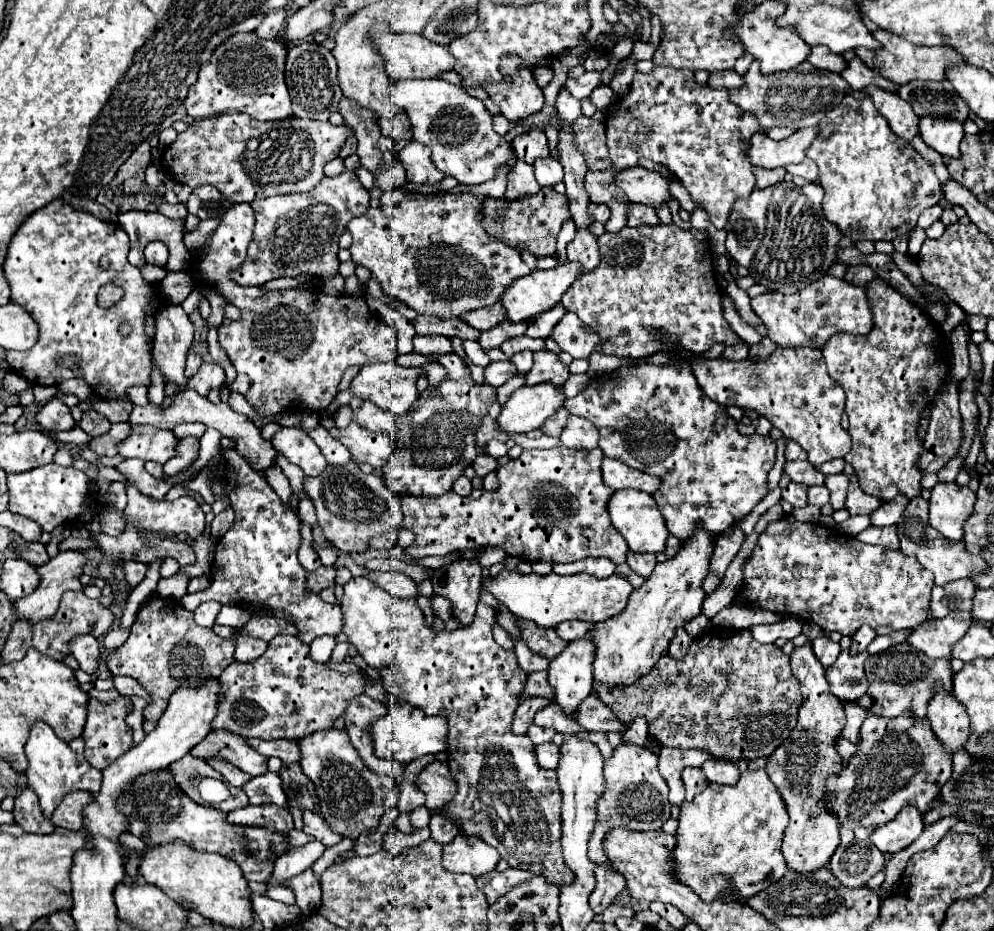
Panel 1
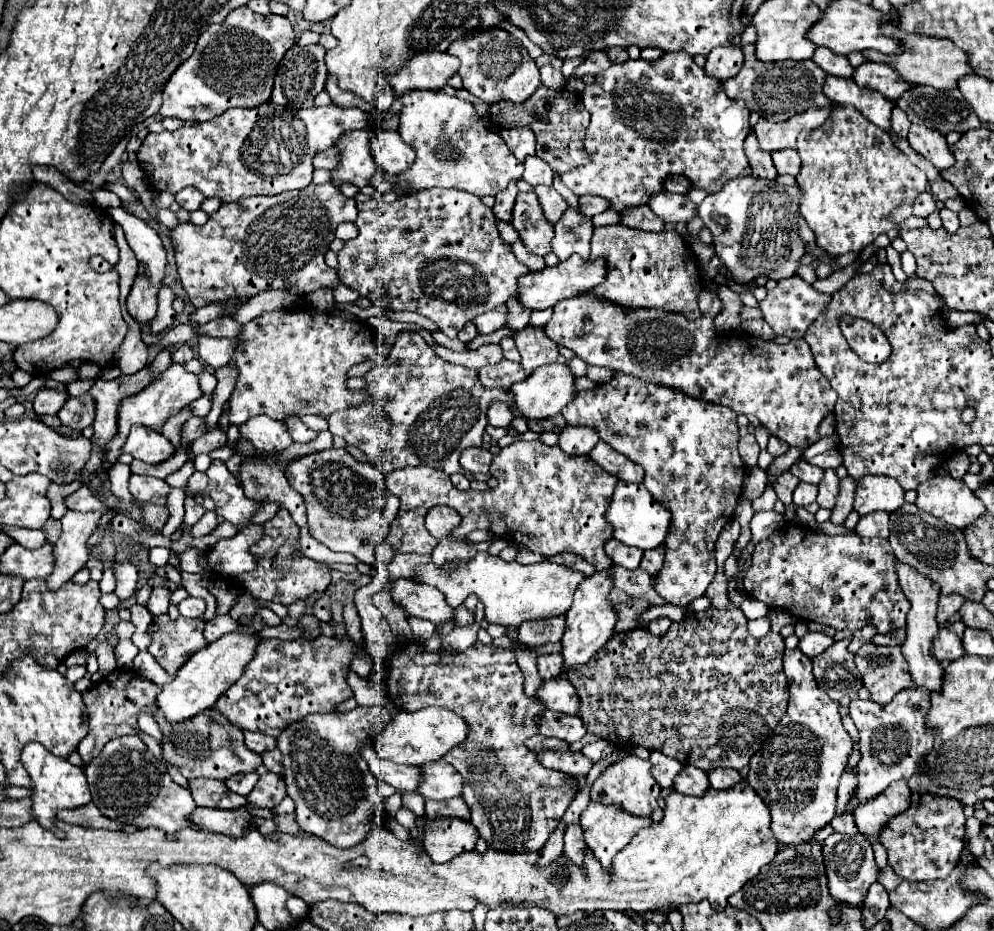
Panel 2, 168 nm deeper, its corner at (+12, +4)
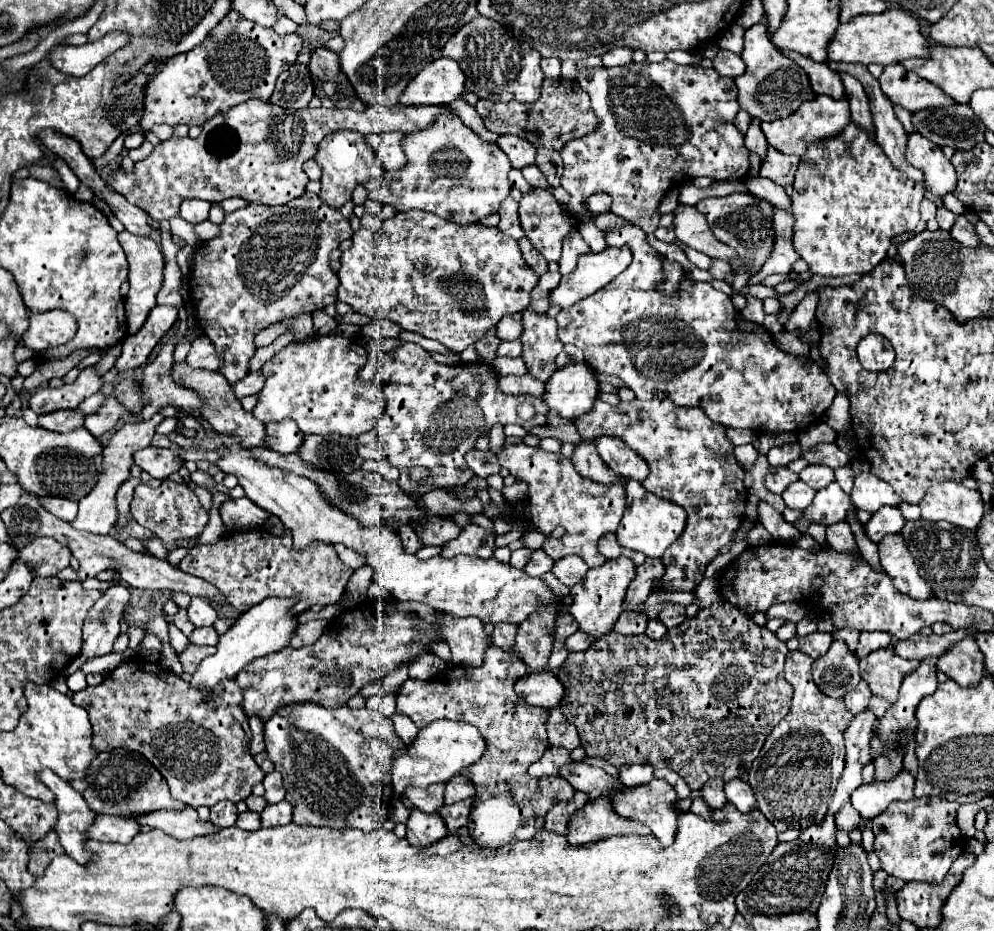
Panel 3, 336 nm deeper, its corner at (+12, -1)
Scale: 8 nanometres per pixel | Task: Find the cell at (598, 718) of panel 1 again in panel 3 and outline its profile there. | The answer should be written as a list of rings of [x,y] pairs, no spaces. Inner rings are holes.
[[[540,671],[516,679],[516,693],[530,705],[552,709],[560,705],[564,687],[552,671]]]

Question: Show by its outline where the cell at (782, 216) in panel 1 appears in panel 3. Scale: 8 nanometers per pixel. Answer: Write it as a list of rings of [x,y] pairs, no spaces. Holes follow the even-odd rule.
[[[734,193],[728,197],[708,197],[694,205],[708,221],[712,233],[722,241],[728,243],[738,251],[738,261],[732,261],[734,273],[748,273],[756,275],[764,261],[768,259],[772,247],[774,247],[774,231],[772,231],[772,205],[768,201],[762,201],[750,193]]]

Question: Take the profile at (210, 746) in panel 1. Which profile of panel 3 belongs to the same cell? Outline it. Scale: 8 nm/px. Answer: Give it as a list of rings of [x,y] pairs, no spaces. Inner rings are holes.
[[[136,655],[110,671],[100,685],[74,693],[72,701],[84,707],[90,715],[96,751],[122,747],[144,755],[168,781],[172,797],[194,809],[200,805],[212,807],[226,799],[232,803],[244,801],[248,795],[252,795],[252,787],[262,783],[266,775],[248,751],[248,739],[252,735],[248,717],[240,707],[242,691],[236,679],[224,679],[224,683],[216,687],[216,695],[212,695],[212,699],[204,699],[200,691],[192,689],[190,683],[182,681],[170,669],[164,669],[152,661],[144,661],[140,655]]]

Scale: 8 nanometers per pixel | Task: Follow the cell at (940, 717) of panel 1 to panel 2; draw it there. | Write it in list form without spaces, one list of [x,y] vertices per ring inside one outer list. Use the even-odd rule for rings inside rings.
[[[896,562],[896,570],[898,570],[898,580],[900,580],[900,586],[906,594],[906,598],[910,600],[912,608],[908,612],[908,618],[906,618],[906,640],[902,642],[902,654],[906,658],[906,662],[910,664],[910,674],[912,674],[912,680],[918,688],[926,688],[928,692],[940,692],[940,686],[942,686],[942,676],[944,676],[944,670],[942,666],[938,664],[938,660],[930,654],[930,646],[932,646],[932,638],[936,636],[938,632],[938,622],[936,622],[936,602],[938,602],[938,594],[940,594],[940,588],[932,582],[928,582],[928,578],[924,578],[922,574],[914,572],[910,566],[902,564],[902,562]]]

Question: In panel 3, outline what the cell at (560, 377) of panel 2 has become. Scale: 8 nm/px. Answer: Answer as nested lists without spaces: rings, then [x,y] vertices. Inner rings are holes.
[[[586,361],[558,369],[546,383],[544,403],[560,417],[576,419],[592,409],[600,393],[596,371]]]

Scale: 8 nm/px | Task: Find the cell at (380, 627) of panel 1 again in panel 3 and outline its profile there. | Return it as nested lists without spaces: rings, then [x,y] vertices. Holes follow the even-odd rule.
[[[492,645],[492,649],[486,651],[484,667],[478,667],[478,669],[474,669],[474,667],[446,669],[442,675],[438,675],[430,681],[408,679],[400,687],[398,697],[396,697],[396,713],[402,713],[402,715],[410,717],[418,729],[422,729],[432,721],[446,718],[458,721],[460,719],[466,721],[466,723],[472,723],[482,731],[482,735],[488,743],[486,755],[476,763],[476,767],[470,767],[468,771],[462,771],[462,775],[468,777],[476,785],[478,801],[474,805],[476,809],[472,809],[472,813],[470,813],[470,823],[468,825],[470,825],[470,833],[472,833],[474,841],[484,845],[484,847],[502,847],[504,843],[532,839],[536,835],[536,831],[540,831],[544,827],[544,817],[546,817],[548,809],[554,807],[554,803],[566,801],[574,795],[574,787],[562,777],[532,779],[528,775],[528,765],[538,761],[542,757],[542,753],[548,749],[548,737],[546,737],[548,711],[524,703],[514,693],[514,681],[518,677],[522,677],[524,673],[526,673],[526,667],[516,655],[500,651],[498,647]]]

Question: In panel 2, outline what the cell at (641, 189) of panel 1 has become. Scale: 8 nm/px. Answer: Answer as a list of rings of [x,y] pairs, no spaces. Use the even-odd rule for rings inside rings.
[[[660,190],[658,194],[650,194],[648,206],[656,216],[660,216],[664,222],[670,224],[678,224],[678,222],[686,224],[696,216],[694,204],[686,196],[670,194],[666,190]]]

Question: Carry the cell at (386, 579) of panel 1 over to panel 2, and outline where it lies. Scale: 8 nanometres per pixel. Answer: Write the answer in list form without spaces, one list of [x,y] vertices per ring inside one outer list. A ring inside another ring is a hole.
[[[394,578],[390,582],[392,600],[400,604],[410,616],[430,620],[432,624],[452,620],[452,608],[446,604],[440,590],[424,586],[422,582],[412,582],[408,578]]]

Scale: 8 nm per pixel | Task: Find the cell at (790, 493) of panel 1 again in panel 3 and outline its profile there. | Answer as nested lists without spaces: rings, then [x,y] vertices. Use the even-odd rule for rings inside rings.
[[[770,467],[768,475],[766,475],[766,489],[772,493],[782,493],[790,483],[798,481],[798,473],[792,473],[786,467]]]

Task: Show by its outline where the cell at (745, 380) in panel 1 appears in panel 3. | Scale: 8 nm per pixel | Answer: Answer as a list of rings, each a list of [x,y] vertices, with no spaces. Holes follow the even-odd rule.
[[[622,225],[604,231],[604,237],[608,239],[608,245],[628,245],[634,261],[624,273],[608,283],[608,287],[588,295],[576,303],[576,307],[566,307],[558,313],[558,339],[562,343],[580,347],[586,361],[598,373],[620,377],[638,399],[670,399],[682,407],[700,407],[712,421],[724,423],[724,427],[750,429],[756,433],[800,433],[812,423],[822,421],[822,413],[832,405],[836,389],[810,357],[796,357],[778,349],[764,325],[742,319],[734,309],[730,295],[716,291],[710,283],[694,281],[684,275],[676,295],[656,291],[656,287],[664,283],[664,261],[646,241],[646,233],[640,227]]]

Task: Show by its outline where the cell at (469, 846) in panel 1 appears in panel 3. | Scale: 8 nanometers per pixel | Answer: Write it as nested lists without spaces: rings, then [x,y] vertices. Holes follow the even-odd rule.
[[[412,809],[406,827],[406,839],[414,847],[428,847],[430,843],[448,835],[448,829],[438,815],[426,815],[420,809]]]

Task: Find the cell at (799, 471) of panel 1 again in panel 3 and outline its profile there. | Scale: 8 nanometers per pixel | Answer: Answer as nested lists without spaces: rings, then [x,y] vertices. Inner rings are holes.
[[[808,465],[802,473],[800,473],[800,479],[810,485],[812,489],[824,489],[828,487],[832,481],[834,481],[834,471],[830,467],[824,467],[824,465]]]

